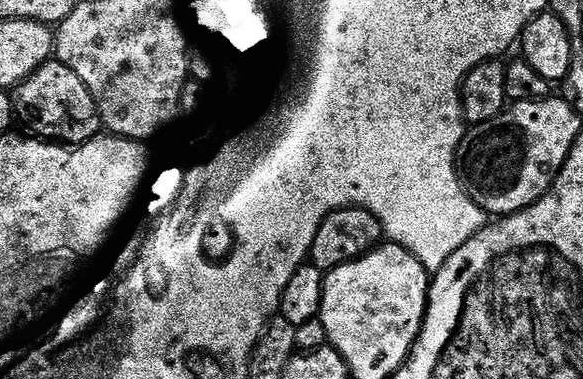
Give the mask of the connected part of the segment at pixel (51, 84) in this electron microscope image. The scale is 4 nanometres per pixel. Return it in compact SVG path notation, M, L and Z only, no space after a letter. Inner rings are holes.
M61 63L42 65L21 85L17 86L16 99L28 105L36 115L38 129L43 138L55 143L80 145L103 132L102 115L97 98L70 69Z

